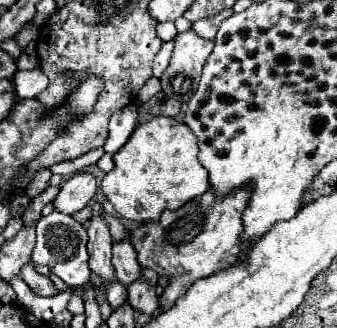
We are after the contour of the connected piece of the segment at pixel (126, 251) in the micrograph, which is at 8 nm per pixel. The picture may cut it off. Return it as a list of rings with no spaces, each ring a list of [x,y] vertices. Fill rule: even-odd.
[[[130,235],[118,243],[112,243],[112,265],[124,285],[130,285],[142,273],[142,267],[136,261],[136,251],[130,243]]]

